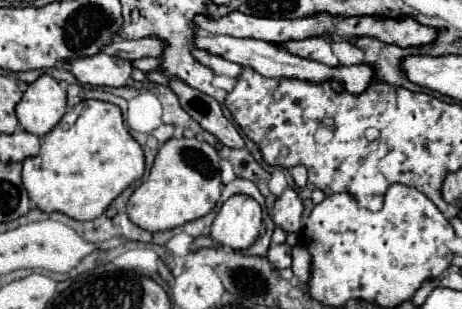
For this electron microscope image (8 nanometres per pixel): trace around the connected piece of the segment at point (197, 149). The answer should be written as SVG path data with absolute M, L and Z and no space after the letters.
M170 138L156 154L148 180L130 196L126 212L136 226L148 232L170 230L206 216L216 206L220 192L220 156L216 148L198 138Z

